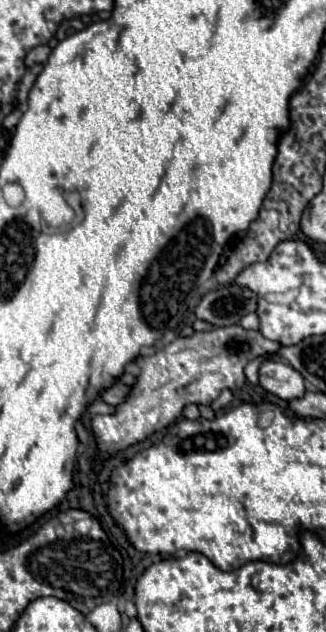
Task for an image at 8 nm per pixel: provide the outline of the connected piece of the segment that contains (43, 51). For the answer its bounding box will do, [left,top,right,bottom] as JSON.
[25,46,51,66]

